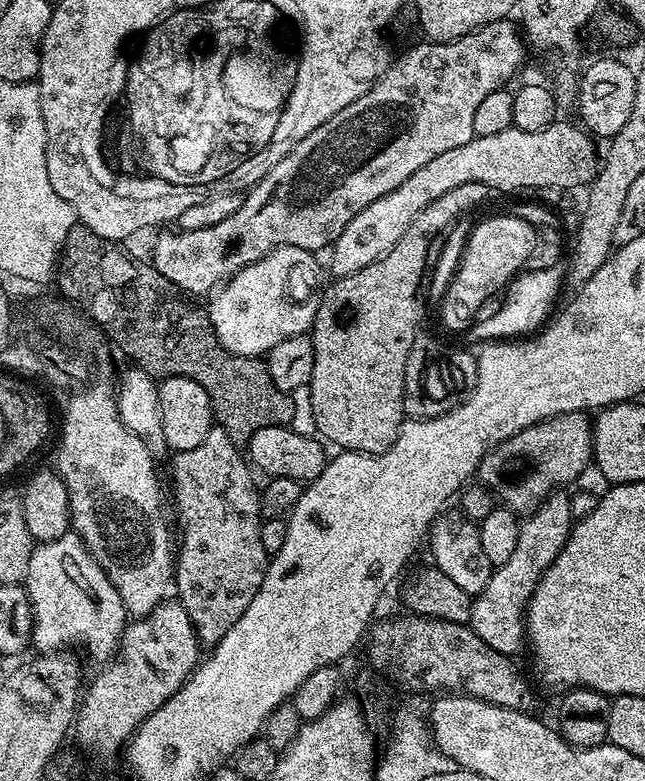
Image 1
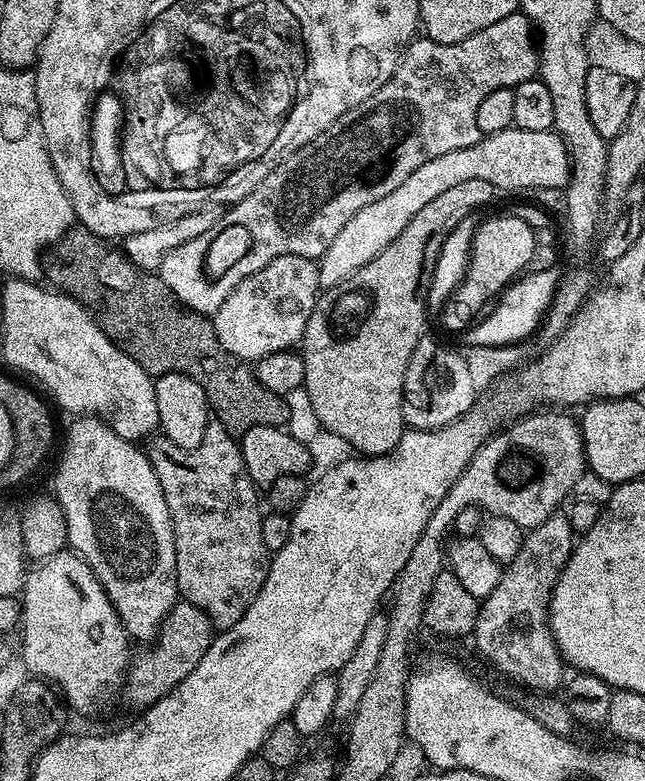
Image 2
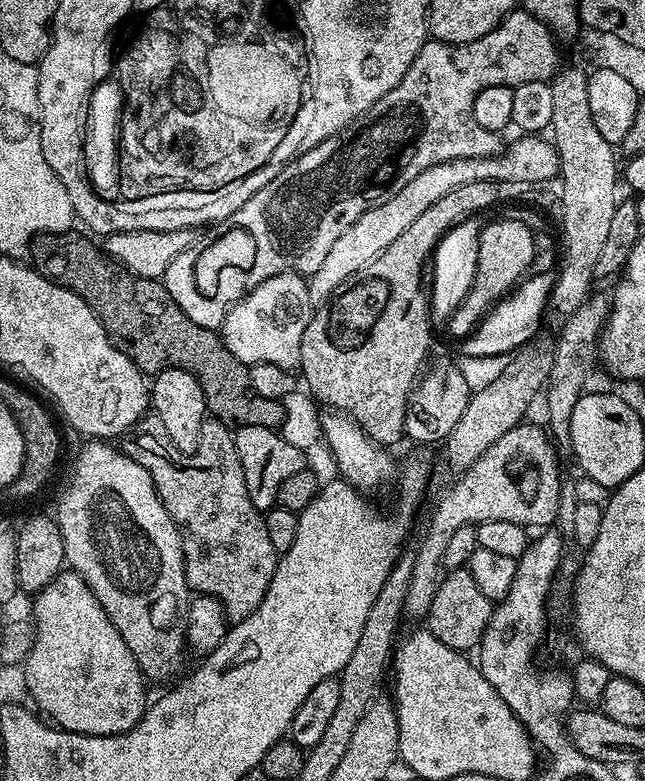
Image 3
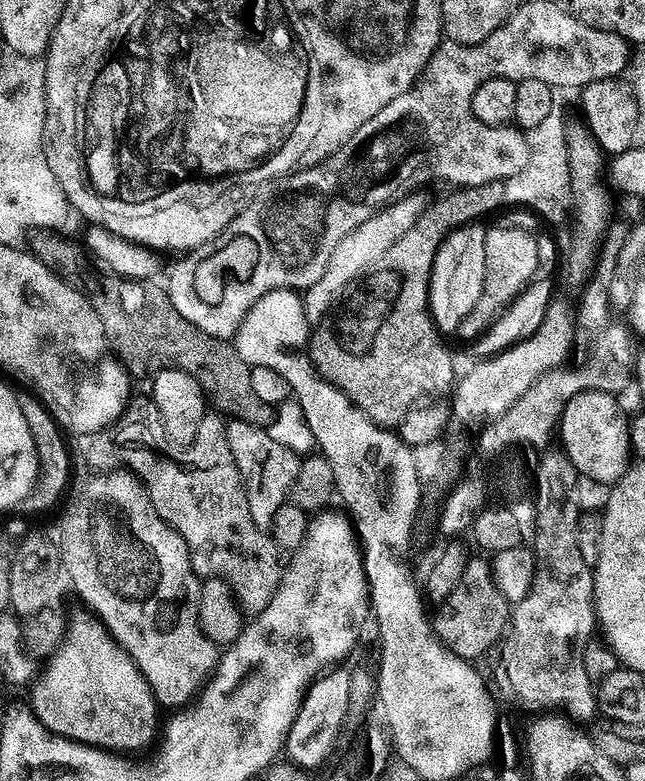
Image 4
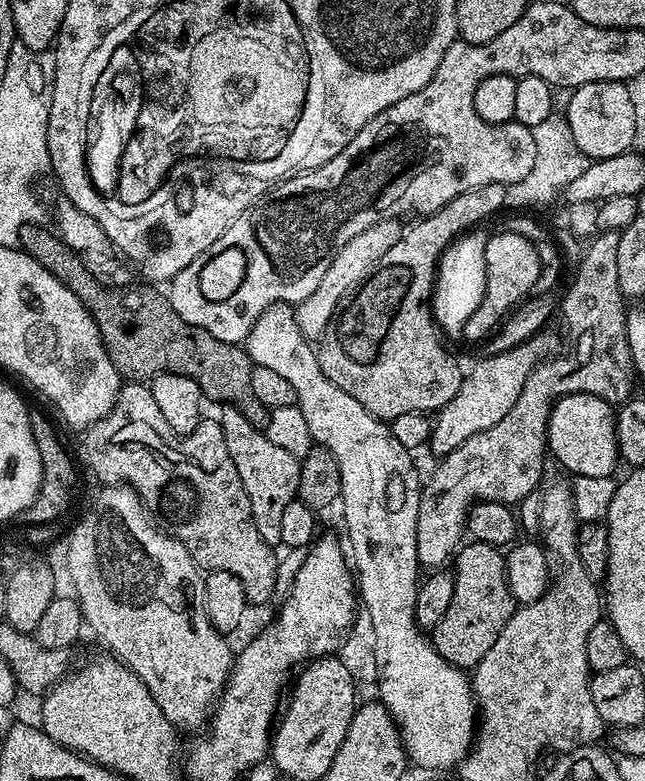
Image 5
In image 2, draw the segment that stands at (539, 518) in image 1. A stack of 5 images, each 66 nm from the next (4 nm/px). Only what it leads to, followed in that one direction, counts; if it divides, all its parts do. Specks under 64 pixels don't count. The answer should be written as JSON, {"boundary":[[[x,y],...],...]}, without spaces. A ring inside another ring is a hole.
{"boundary":[[[558,510],[542,526],[525,531],[522,550],[518,550],[514,562],[503,565],[498,586],[480,605],[474,633],[477,650],[502,675],[536,694],[555,693],[566,680],[566,665],[548,625],[548,603],[573,547],[568,517]]]}

